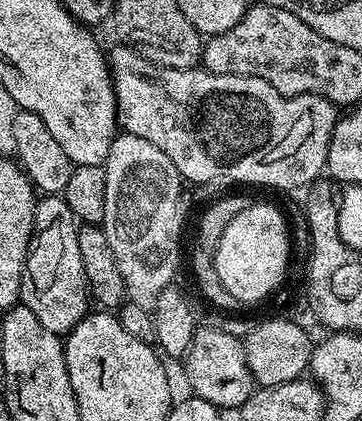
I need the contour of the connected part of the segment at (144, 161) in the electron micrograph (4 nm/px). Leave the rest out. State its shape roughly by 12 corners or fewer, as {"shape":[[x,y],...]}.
{"shape":[[118,133],[99,224],[150,312],[181,262],[181,173]]}

